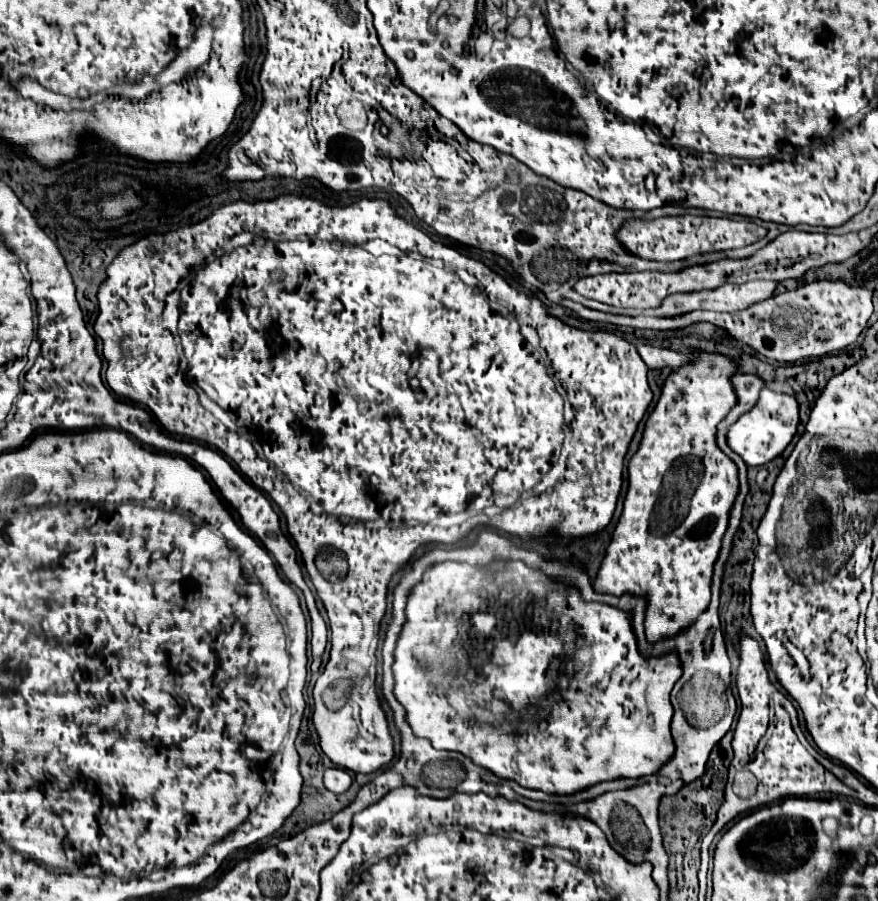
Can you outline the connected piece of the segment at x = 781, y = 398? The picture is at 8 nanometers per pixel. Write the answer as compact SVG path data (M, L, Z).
M763 389L757 405L749 413L745 413L737 423L733 423L729 427L727 441L729 441L729 447L735 453L739 453L747 465L765 465L783 453L783 449L795 437L797 425L799 425L797 399L787 393Z

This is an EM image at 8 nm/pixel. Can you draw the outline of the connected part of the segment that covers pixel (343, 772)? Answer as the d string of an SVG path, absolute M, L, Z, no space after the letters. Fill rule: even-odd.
M327 767L325 771L325 787L333 793L345 793L351 785L351 775L347 769L341 767Z

